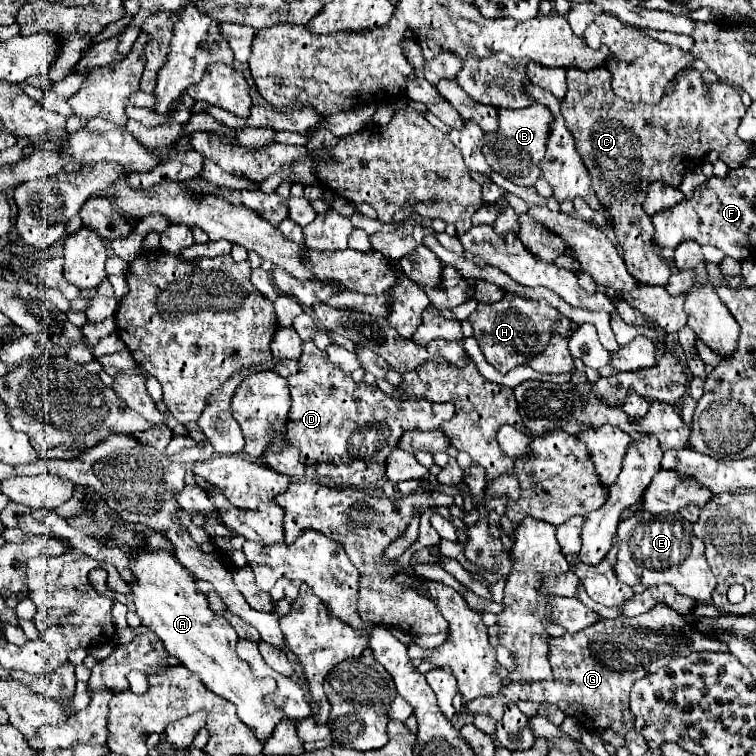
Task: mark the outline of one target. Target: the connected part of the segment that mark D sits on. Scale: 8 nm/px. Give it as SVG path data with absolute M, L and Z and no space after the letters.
M311 341L303 343L299 371L287 377L293 407L289 411L287 443L275 441L257 459L283 475L319 477L335 487L359 487L381 481L387 471L387 457L407 431L433 431L443 421L455 417L453 403L433 403L427 399L389 399L377 385L355 383L351 375L337 371Z

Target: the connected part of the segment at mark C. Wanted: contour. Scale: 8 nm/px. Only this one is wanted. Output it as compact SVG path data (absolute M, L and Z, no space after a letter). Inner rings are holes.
M597 67L591 71L567 69L567 83L569 89L565 99L561 101L561 113L575 139L575 149L583 157L583 163L591 175L593 191L599 203L609 211L613 219L611 229L621 245L627 271L643 283L665 285L671 275L671 269L667 261L659 257L659 253L655 253L655 243L653 243L655 229L651 217L643 211L647 185L657 179L669 185L681 185L685 173L695 171L703 163L709 151L717 151L721 161L725 161L729 169L741 167L749 157L755 155L753 143L737 137L737 127L741 123L741 117L745 115L745 105L741 103L741 97L735 93L731 85L705 83L697 69L679 73L675 89L663 97L661 105L633 105L633 103L625 103L623 99L617 99L617 95L609 91L609 71L605 67Z

